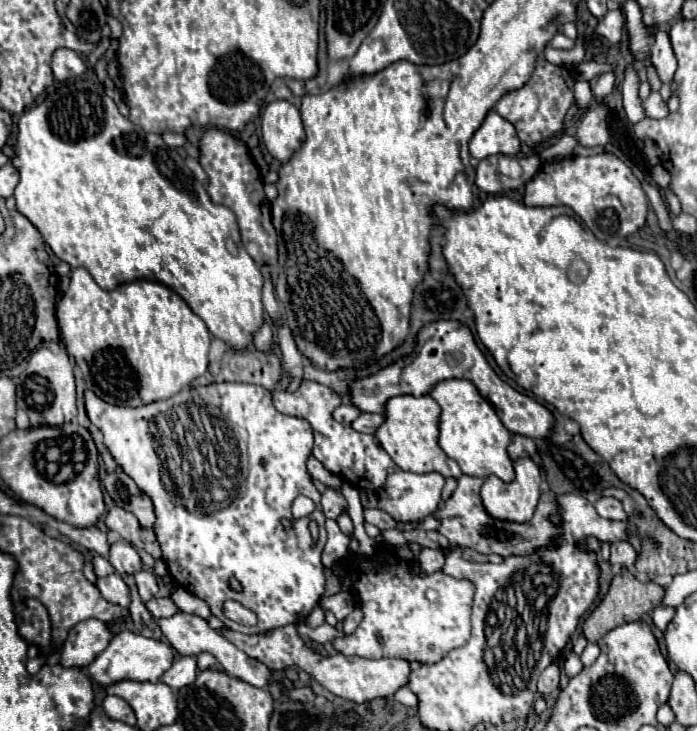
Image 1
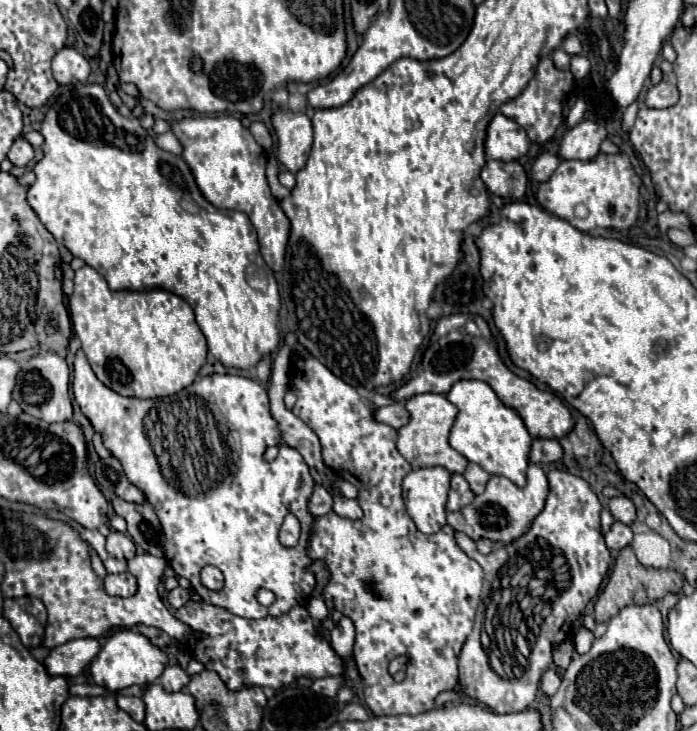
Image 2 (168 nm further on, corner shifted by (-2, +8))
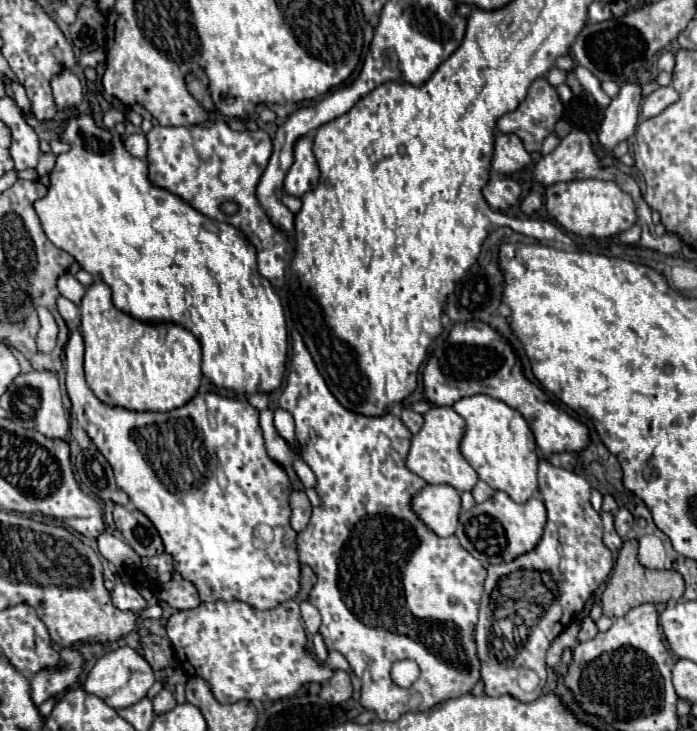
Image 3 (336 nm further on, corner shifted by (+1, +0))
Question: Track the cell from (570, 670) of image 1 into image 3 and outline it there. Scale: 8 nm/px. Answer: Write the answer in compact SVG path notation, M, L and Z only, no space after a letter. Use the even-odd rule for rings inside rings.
M585 618L585 620L583 620L583 626L581 626L581 630L579 630L579 642L585 642L585 640L595 638L595 634L597 634L595 622L591 622L591 618Z

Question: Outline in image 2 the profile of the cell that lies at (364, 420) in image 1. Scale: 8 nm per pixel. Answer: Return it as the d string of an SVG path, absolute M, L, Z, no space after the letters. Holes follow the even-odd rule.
M390 404L390 406L376 410L376 420L384 422L392 428L400 428L400 426L408 424L408 410L404 408L404 404Z

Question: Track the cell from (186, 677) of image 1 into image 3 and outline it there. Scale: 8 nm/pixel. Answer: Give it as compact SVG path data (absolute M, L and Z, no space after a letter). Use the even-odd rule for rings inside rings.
M163 688L155 698L153 698L153 708L157 714L163 714L163 712L169 712L177 706L177 700L175 700L175 694L169 690L169 688Z

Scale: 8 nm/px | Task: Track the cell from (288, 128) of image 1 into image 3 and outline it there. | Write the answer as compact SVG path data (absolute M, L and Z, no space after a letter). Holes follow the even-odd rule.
M301 136L295 142L293 148L295 160L285 176L285 192L293 196L301 196L313 186L317 186L317 164L311 146L313 146L311 136Z

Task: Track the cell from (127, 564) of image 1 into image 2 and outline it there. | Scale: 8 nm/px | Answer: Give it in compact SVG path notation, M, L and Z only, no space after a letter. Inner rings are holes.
M112 530L112 532L106 536L106 550L110 552L110 556L120 558L120 560L130 560L130 558L134 558L134 554L136 554L134 542L132 542L126 534L116 532L116 530Z

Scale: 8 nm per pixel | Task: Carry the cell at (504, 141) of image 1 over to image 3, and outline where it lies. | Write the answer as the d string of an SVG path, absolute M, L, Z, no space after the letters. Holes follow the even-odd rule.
M499 132L495 136L495 148L493 148L493 160L491 160L491 166L495 172L509 176L513 172L523 170L529 162L531 162L531 156L515 134Z

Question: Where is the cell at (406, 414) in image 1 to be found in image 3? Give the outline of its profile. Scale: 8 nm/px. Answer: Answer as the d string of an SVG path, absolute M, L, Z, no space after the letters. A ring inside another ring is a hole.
M433 406L423 414L423 420L425 420L423 428L411 440L407 468L417 476L421 476L427 484L449 484L459 492L471 490L477 484L479 476L459 452L465 420L453 408L445 408L445 406Z

